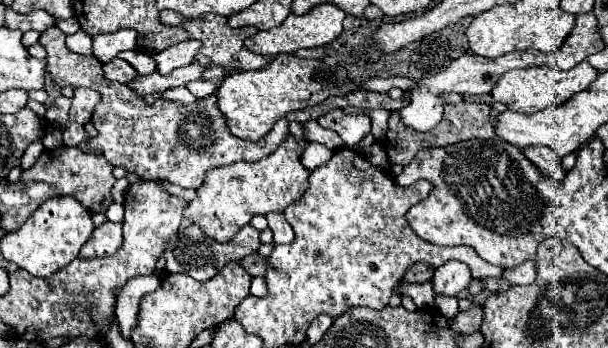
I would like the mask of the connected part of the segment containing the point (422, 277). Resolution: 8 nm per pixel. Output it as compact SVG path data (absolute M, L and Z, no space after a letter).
M416 262L412 264L404 276L402 276L402 282L404 284L424 284L424 282L430 282L432 280L432 274L434 274L434 268L426 262Z

